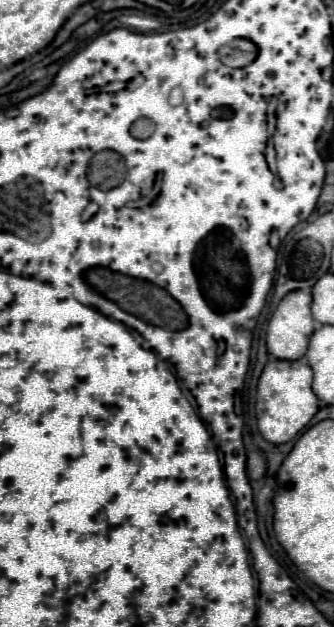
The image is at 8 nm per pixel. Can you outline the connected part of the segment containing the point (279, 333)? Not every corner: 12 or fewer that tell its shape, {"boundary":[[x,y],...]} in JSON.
{"boundary":[[290,291],[274,309],[268,353],[300,359],[314,319],[310,293]]}

